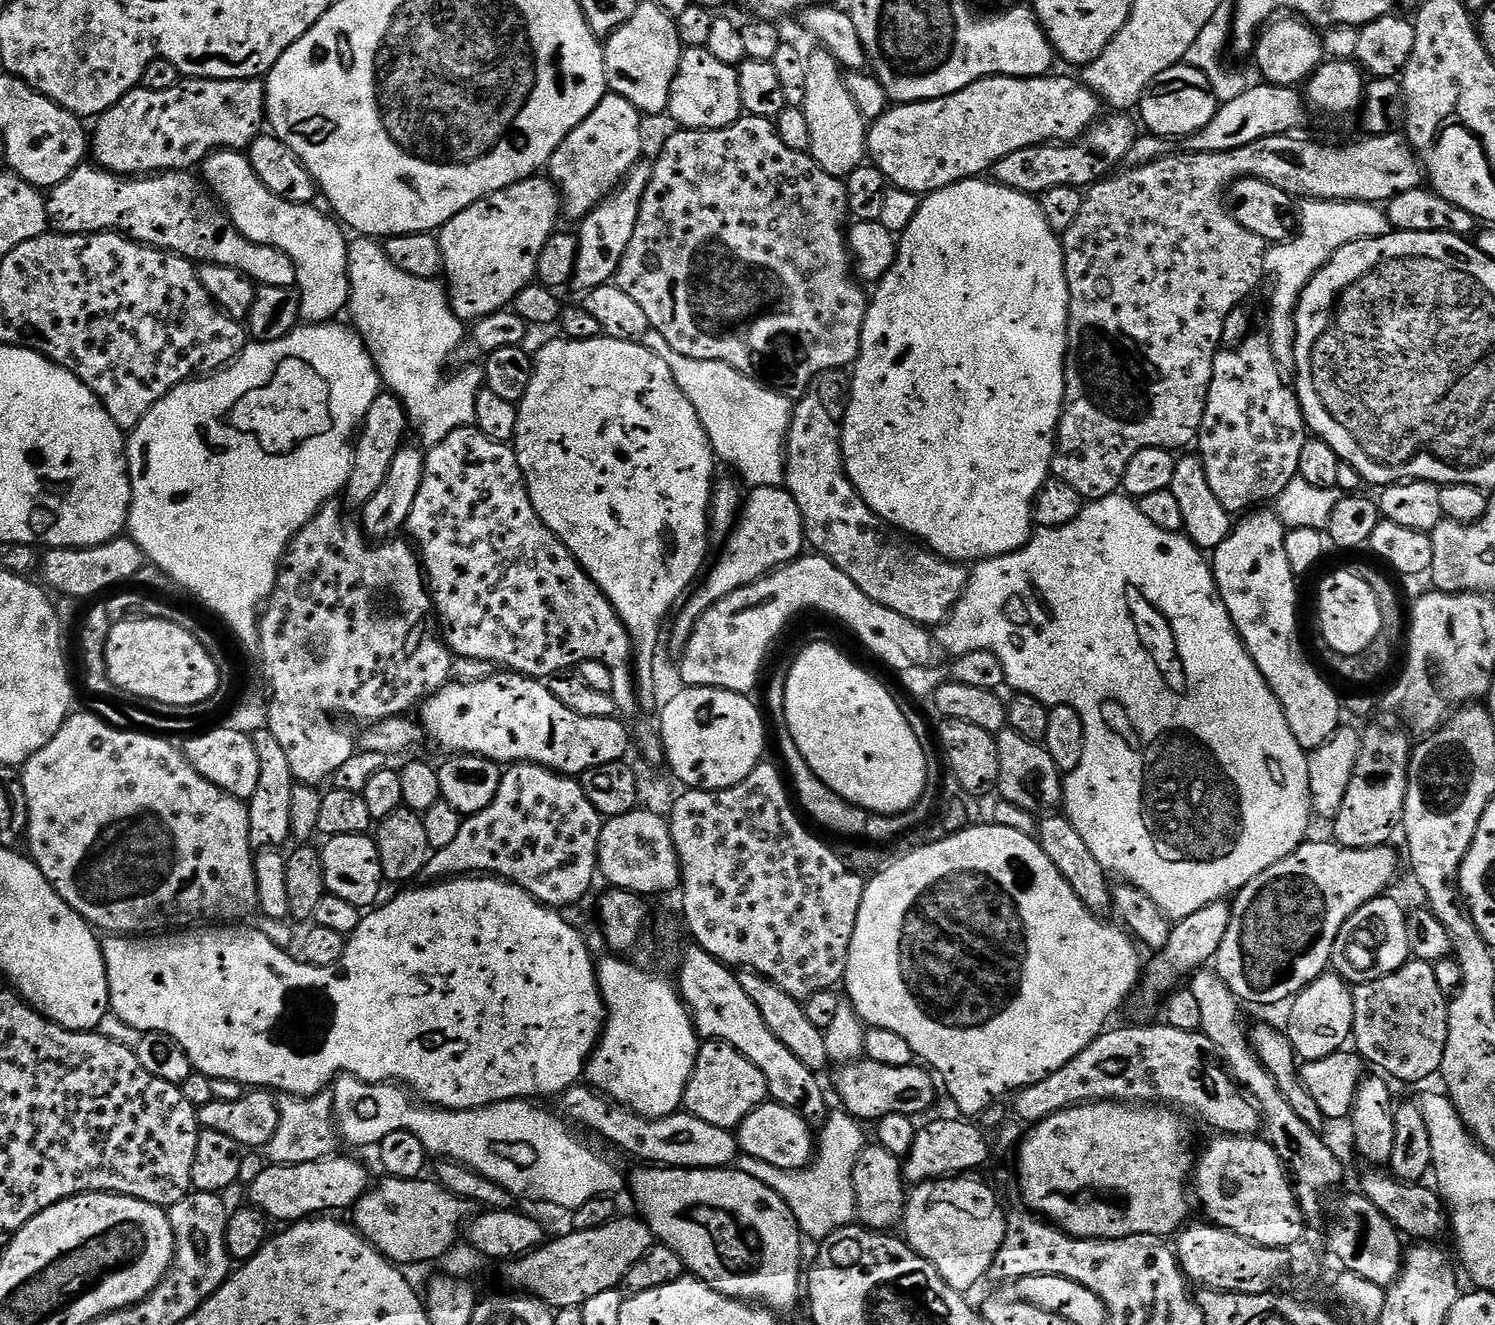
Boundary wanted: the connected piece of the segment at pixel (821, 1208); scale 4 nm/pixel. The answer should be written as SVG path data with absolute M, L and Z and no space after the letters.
M843 1110L829 1111L822 1127L818 1132L818 1147L815 1149L812 1157L812 1163L804 1168L795 1168L794 1170L782 1170L778 1166L770 1166L770 1162L762 1162L753 1156L741 1155L738 1160L739 1171L750 1174L750 1178L758 1178L770 1190L774 1190L786 1202L786 1206L794 1214L796 1225L799 1226L801 1233L808 1236L813 1242L819 1242L826 1239L830 1234L834 1234L840 1227L847 1227L856 1220L856 1195L854 1194L854 1162L858 1162L858 1154L866 1146L864 1132L861 1121L850 1113Z

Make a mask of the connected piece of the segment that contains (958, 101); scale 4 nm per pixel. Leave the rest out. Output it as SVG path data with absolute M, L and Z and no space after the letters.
M1056 75L988 76L966 86L966 90L937 100L889 107L877 120L871 121L868 129L871 163L888 179L891 187L915 192L923 198L951 184L983 177L998 158L1006 158L1006 154L1014 154L1014 150L1049 142L1074 142L1097 123L1102 101L1079 79Z

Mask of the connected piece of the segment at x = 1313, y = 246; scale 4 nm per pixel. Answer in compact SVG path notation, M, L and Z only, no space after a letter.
M1305 199L1298 208L1298 231L1291 238L1276 242L1265 251L1264 270L1267 279L1272 279L1272 293L1268 296L1268 329L1266 335L1272 353L1274 366L1278 366L1278 374L1292 382L1296 379L1296 308L1300 305L1300 295L1304 287L1331 260L1332 255L1342 246L1353 244L1359 240L1376 240L1380 236L1387 236L1390 231L1388 213L1383 207L1374 204L1363 204L1361 200L1309 200Z

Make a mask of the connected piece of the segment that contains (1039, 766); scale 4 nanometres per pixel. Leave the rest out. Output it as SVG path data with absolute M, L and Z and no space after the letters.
M1010 727L995 733L995 738L1000 767L999 799L1014 802L1014 806L1033 814L1048 814L1059 809L1064 798L1062 773L1058 766L1054 766L1054 758L1050 758L1043 744L1022 738L1022 734Z

